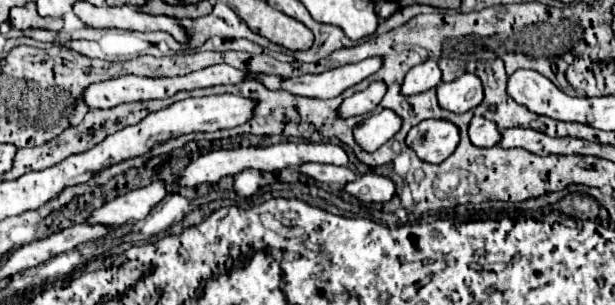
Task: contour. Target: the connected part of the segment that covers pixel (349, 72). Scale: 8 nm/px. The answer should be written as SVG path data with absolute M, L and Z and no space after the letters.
M370 56L366 60L360 60L356 64L338 66L332 70L326 70L322 74L304 74L298 78L282 80L278 76L252 76L264 82L270 90L288 90L296 96L310 96L310 98L336 98L350 86L362 82L364 78L378 72L382 66L382 56Z

